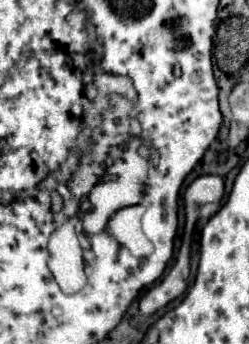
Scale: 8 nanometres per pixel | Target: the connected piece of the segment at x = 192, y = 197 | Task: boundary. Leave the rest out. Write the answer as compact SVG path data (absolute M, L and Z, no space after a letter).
M205 174L205 176L195 178L183 196L187 224L195 224L195 210L199 206L205 206L209 202L219 202L223 194L225 194L225 186L223 186L221 176Z

